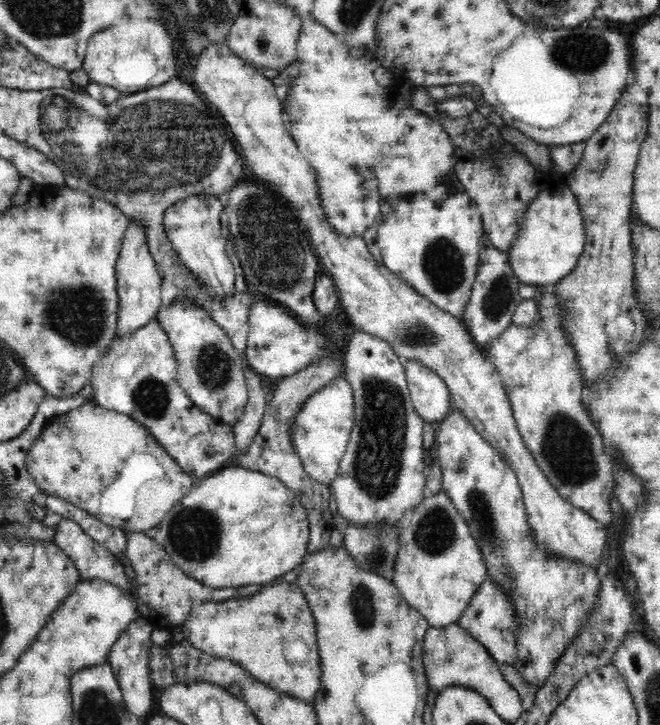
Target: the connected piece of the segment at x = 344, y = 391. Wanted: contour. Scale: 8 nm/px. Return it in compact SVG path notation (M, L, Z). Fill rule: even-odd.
M342 376L314 392L299 408L293 422L292 444L312 480L330 485L338 476L342 457L355 423L354 395L350 383Z

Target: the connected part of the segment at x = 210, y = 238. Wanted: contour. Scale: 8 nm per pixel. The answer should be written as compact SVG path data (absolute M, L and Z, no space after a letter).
M209 194L188 196L165 210L163 227L174 253L182 265L194 275L198 285L216 300L228 300L234 296L235 272L226 253L226 239L221 234L221 214L224 203Z

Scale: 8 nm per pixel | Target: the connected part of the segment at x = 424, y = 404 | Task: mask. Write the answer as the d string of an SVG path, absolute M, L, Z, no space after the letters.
M405 361L404 368L414 410L426 423L438 424L453 407L448 386L420 362Z

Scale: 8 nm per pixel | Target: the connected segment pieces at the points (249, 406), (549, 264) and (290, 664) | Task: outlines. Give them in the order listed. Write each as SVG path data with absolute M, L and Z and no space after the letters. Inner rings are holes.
M246 364L244 368L245 378L247 379L247 388L249 393L248 402L245 404L245 410L242 416L238 418L236 426L233 428L235 434L235 456L248 452L250 444L254 442L254 436L258 434L262 426L262 418L268 404L264 386L260 384L261 375L256 373Z
M562 181L558 190L542 183L540 189L536 200L524 212L518 236L508 254L512 271L521 284L548 288L576 269L585 248L585 230L578 199L566 181Z
M297 581L265 583L254 594L239 599L232 597L222 602L203 601L192 606L190 616L178 627L183 632L183 638L192 643L194 648L216 658L227 658L245 668L258 682L313 704L321 687L321 658L318 652L315 618L305 594L298 588Z

